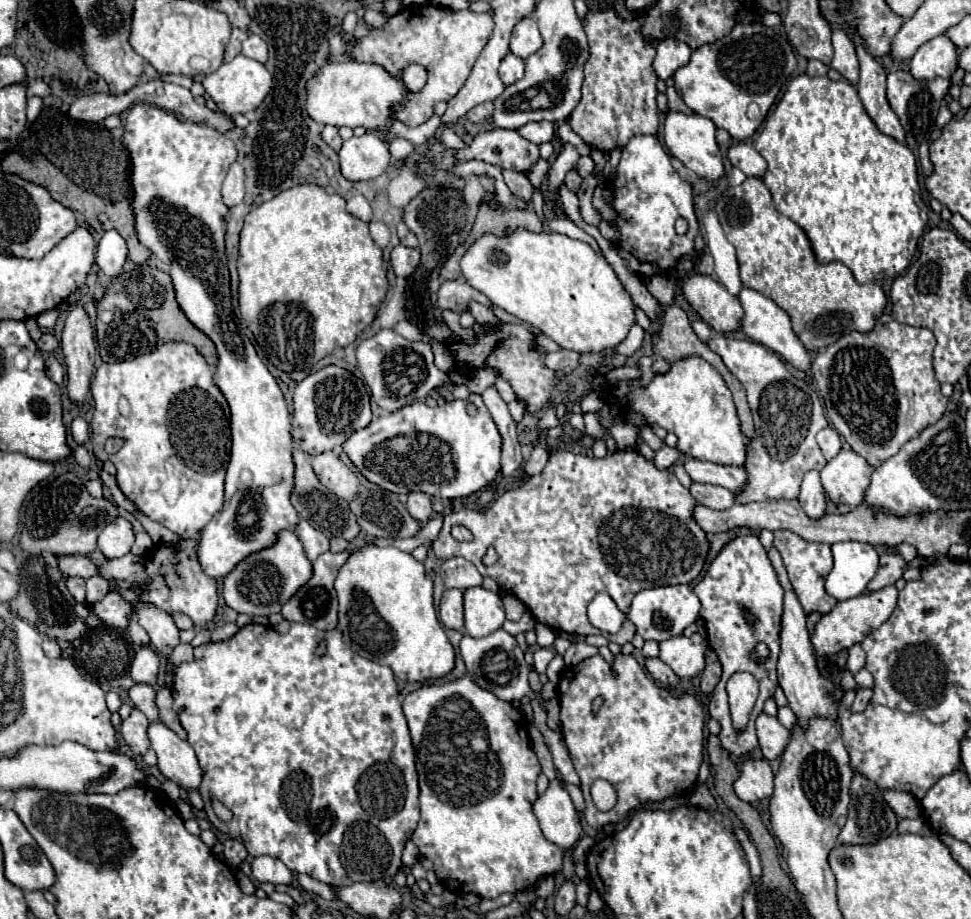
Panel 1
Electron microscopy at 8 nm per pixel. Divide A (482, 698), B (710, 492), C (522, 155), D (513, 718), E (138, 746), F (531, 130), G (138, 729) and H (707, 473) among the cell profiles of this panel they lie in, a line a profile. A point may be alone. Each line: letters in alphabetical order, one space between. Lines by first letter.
A D
B
C
E G
F
H

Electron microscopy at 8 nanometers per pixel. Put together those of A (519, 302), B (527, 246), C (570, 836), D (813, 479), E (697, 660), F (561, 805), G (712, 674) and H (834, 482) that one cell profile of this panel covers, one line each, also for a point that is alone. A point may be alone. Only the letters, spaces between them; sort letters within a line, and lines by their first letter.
A B
C F
D
E
G
H

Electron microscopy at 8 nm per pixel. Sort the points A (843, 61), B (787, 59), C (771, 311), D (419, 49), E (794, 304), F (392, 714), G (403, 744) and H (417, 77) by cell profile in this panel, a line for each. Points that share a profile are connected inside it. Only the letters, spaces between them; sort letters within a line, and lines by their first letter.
A
B
C
D
E
F G
H

